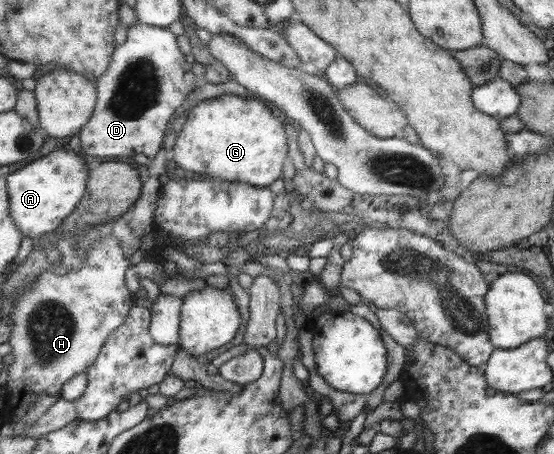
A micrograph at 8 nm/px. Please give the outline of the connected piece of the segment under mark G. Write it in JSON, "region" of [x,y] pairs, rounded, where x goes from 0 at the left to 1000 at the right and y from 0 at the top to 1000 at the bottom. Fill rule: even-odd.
{"region":[[[403,207],[356,222],[336,242],[336,264],[318,297],[310,326],[312,355],[325,383],[375,383],[412,401],[484,412],[509,392],[516,348],[516,297],[509,273],[464,216]]]}

